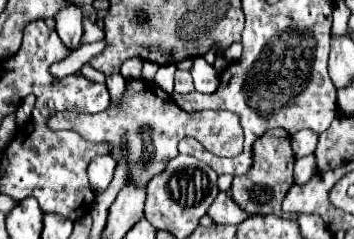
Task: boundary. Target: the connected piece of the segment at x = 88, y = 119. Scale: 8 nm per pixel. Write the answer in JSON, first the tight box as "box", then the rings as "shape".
{"box":[50,79,244,187],"shape":[[[130,79],[128,89],[124,91],[122,103],[110,105],[106,111],[96,115],[78,115],[70,111],[60,111],[50,119],[50,129],[72,129],[84,139],[94,143],[112,145],[112,155],[116,161],[122,157],[122,147],[116,147],[116,139],[126,137],[128,149],[128,181],[136,187],[146,187],[146,183],[164,171],[166,163],[178,155],[178,143],[184,137],[194,137],[204,145],[206,151],[218,157],[236,157],[242,153],[244,133],[240,129],[240,117],[228,111],[200,111],[188,113],[176,107],[172,97],[164,93],[158,85],[144,79]]]}

